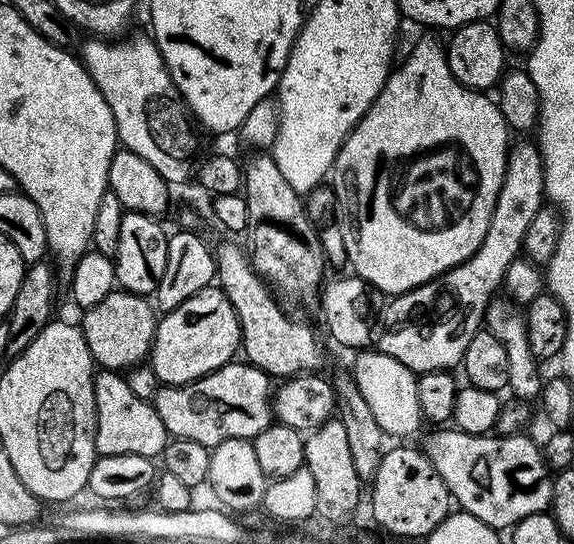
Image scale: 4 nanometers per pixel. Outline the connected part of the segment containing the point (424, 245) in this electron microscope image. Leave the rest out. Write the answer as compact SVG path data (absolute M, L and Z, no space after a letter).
M423 37L415 46L411 49L411 54L404 59L403 62L398 62L397 67L392 68L391 72L387 74L387 82L383 84L383 90L377 95L377 99L373 104L365 111L365 115L353 128L351 133L343 141L343 146L339 149L339 154L335 157L335 164L329 174L329 181L335 184L335 201L339 204L339 217L341 222L341 228L343 230L343 237L345 243L345 251L347 252L347 259L352 269L354 276L360 277L368 286L371 285L375 289L380 289L381 292L387 293L386 295L398 295L401 293L407 293L411 289L415 289L418 285L423 285L427 281L431 281L434 277L440 277L445 271L449 271L453 267L457 267L463 261L469 260L471 256L477 251L477 247L481 247L481 243L485 239L485 231L489 231L489 223L491 222L491 216L493 215L493 207L497 203L497 195L501 191L501 183L503 182L503 176L505 175L505 163L507 162L507 151L509 148L509 140L507 141L507 135L509 135L509 128L506 123L506 119L502 117L502 113L499 110L498 104L494 100L491 101L486 92L470 89L462 85L456 77L453 75L453 71L449 71L447 66L447 50L442 44L438 45L431 37Z

